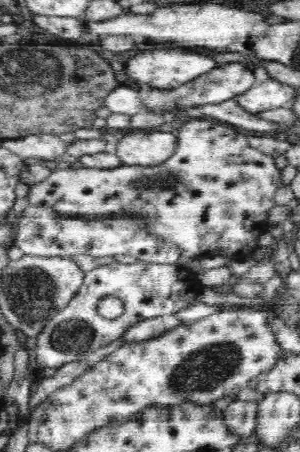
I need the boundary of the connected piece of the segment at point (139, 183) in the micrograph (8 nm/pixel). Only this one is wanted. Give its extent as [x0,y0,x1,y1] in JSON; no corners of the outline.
[26,119,283,261]

